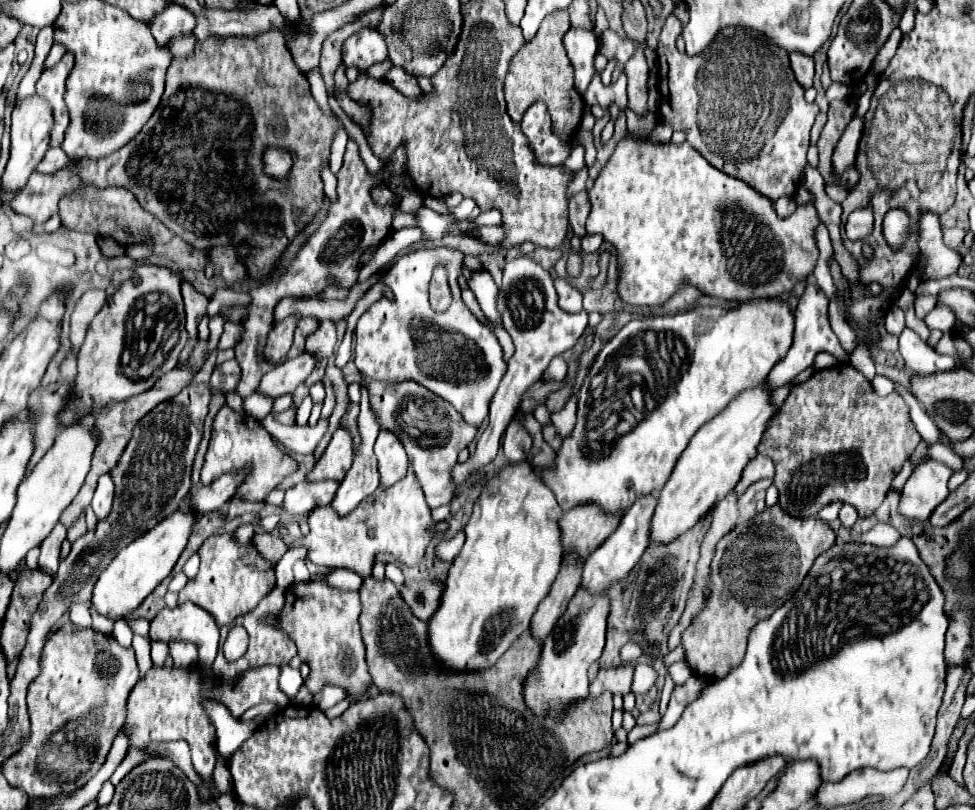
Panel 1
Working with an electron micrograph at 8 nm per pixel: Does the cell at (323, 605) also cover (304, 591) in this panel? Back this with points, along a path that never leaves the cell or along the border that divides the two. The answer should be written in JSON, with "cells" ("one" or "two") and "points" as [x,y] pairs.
{"cells":"one","points":[[325,597]]}

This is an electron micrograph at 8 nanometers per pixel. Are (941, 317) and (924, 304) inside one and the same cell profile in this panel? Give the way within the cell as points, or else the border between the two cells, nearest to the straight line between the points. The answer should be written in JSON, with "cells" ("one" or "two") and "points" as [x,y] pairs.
{"cells":"two","points":[[923,319],[926,316],[928,316],[936,308],[937,305]]}

